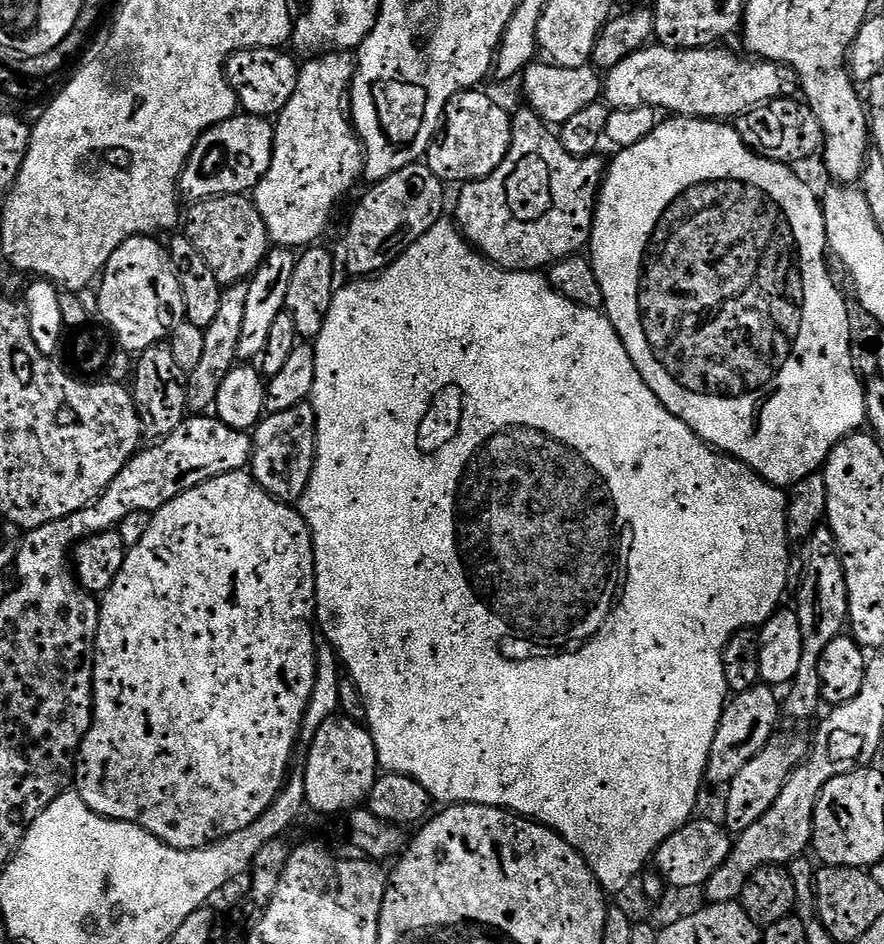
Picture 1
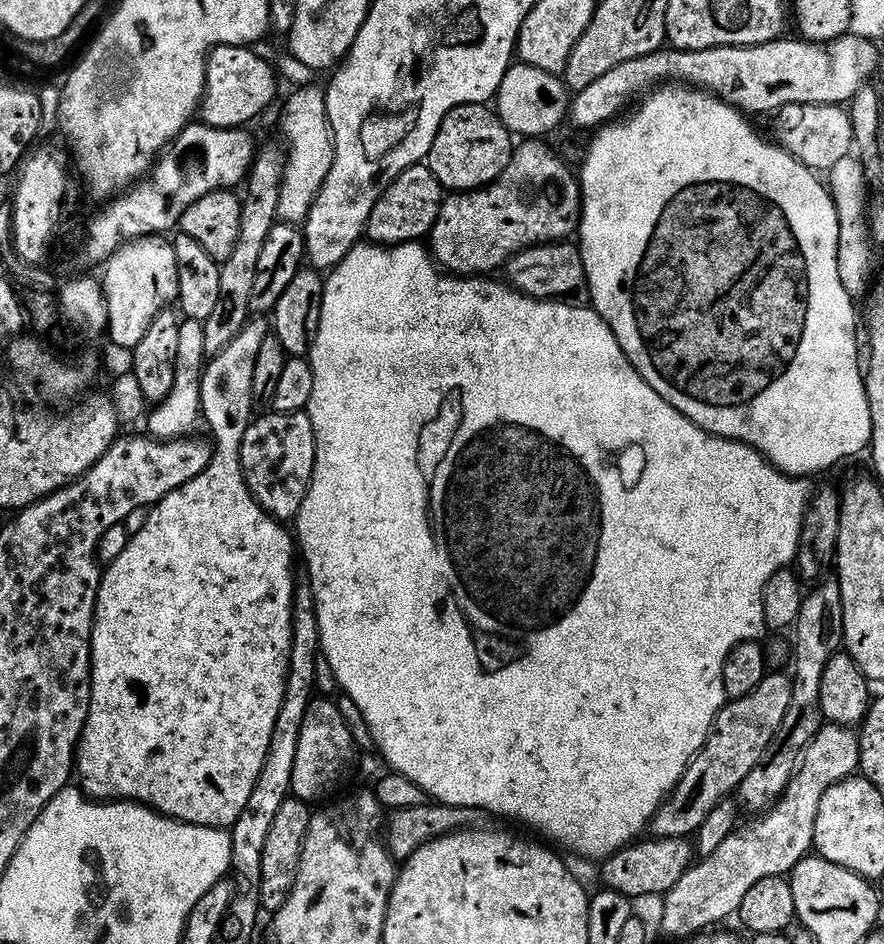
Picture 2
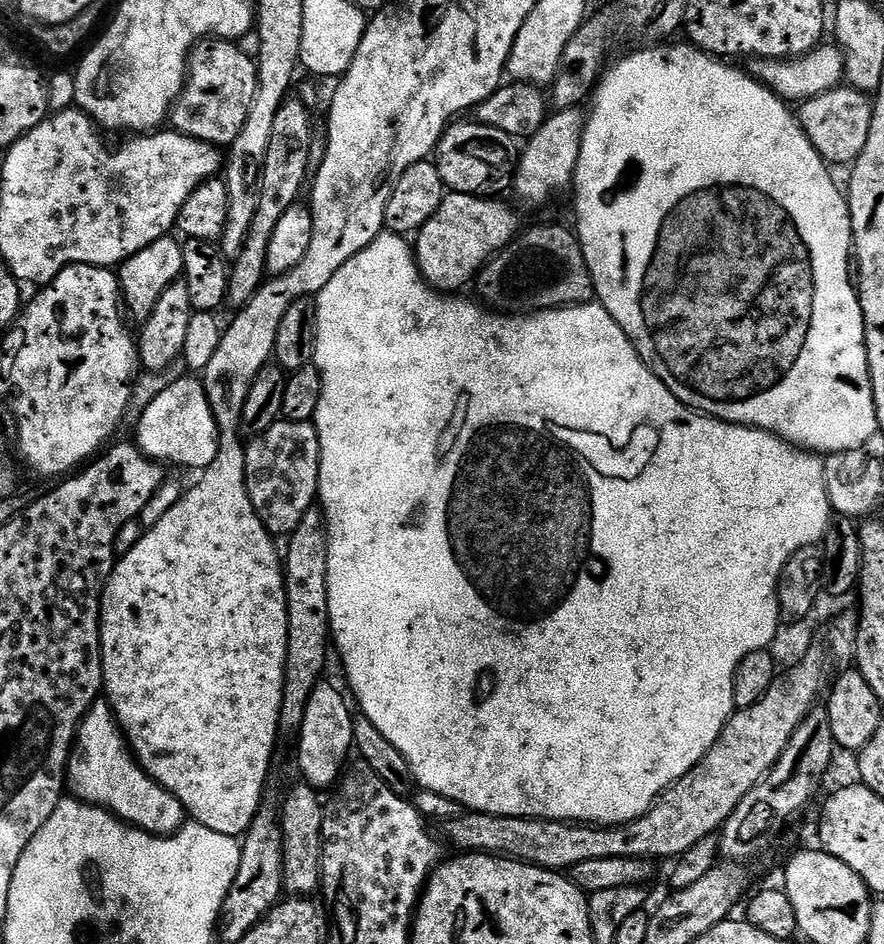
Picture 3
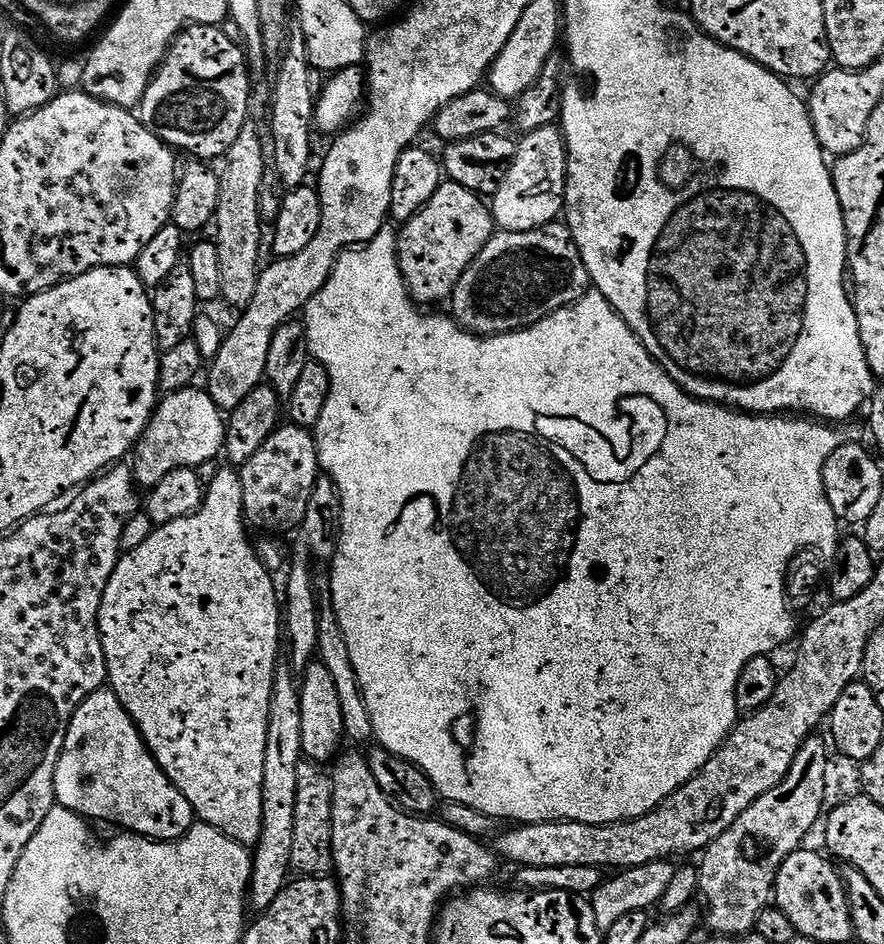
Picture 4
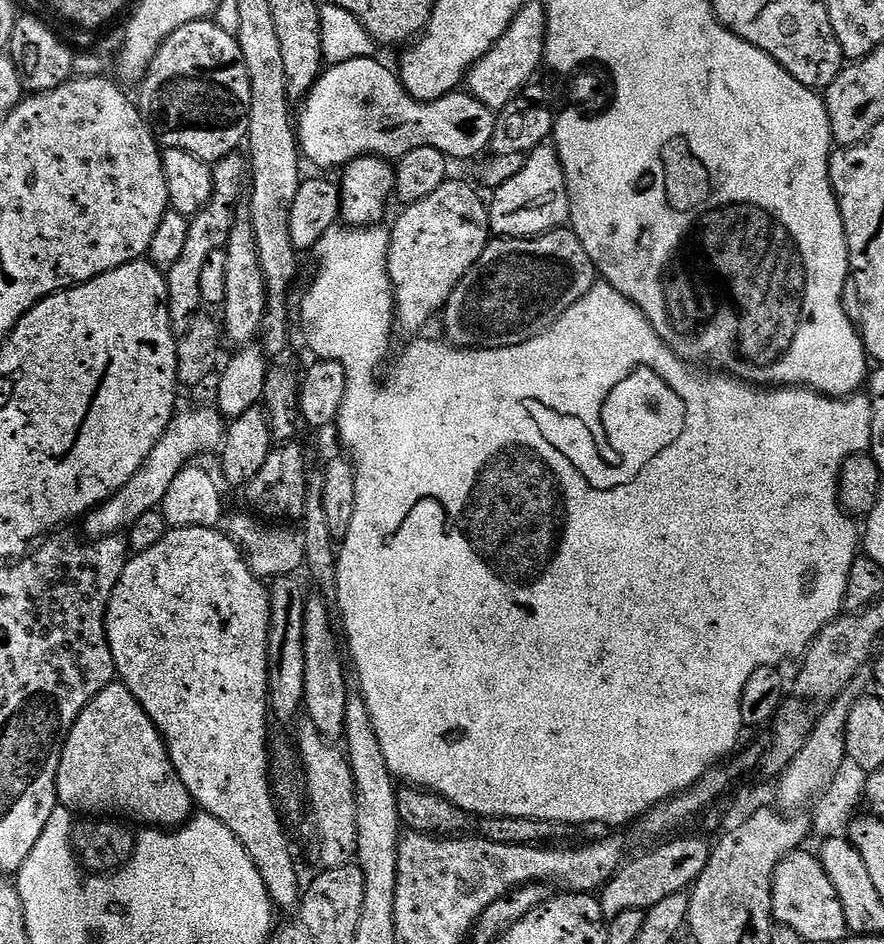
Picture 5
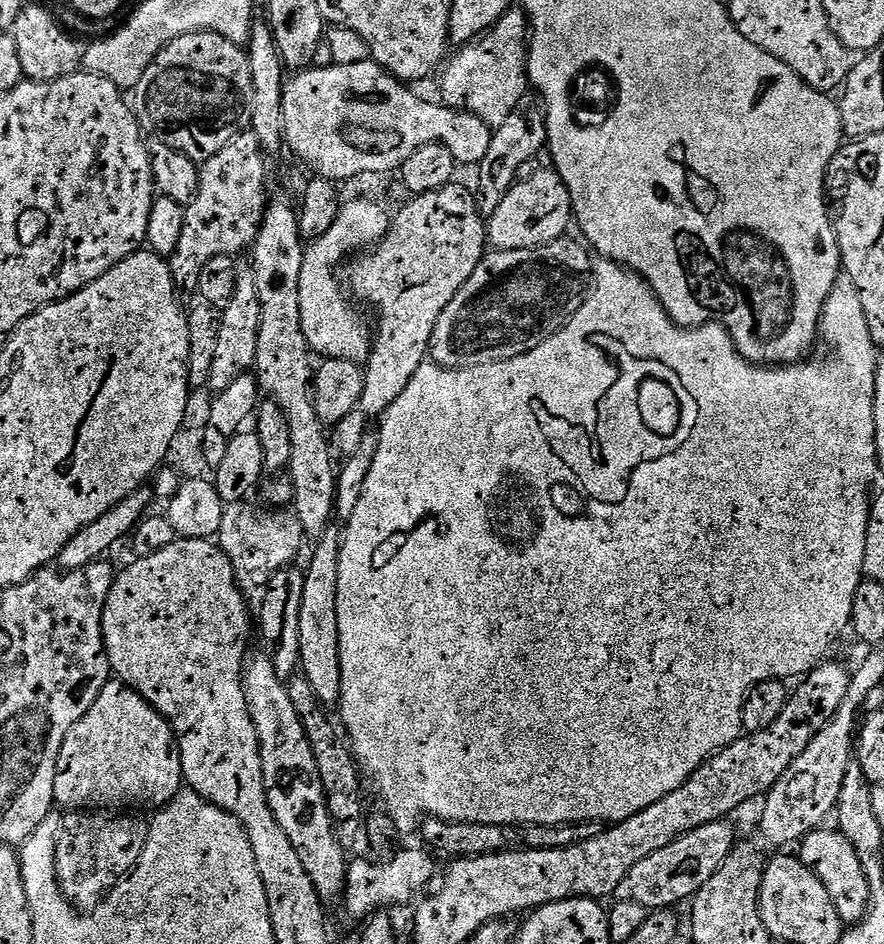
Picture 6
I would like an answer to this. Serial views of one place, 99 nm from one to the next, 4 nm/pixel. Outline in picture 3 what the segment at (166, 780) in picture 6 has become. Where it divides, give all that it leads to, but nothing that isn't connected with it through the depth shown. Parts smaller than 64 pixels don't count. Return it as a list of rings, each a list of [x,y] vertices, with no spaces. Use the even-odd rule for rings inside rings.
[[[97,702],[88,709],[78,729],[78,750],[73,751],[66,769],[67,779],[79,799],[102,808],[153,836],[170,836],[186,822],[182,802],[157,780],[141,770],[117,719],[107,703]]]

